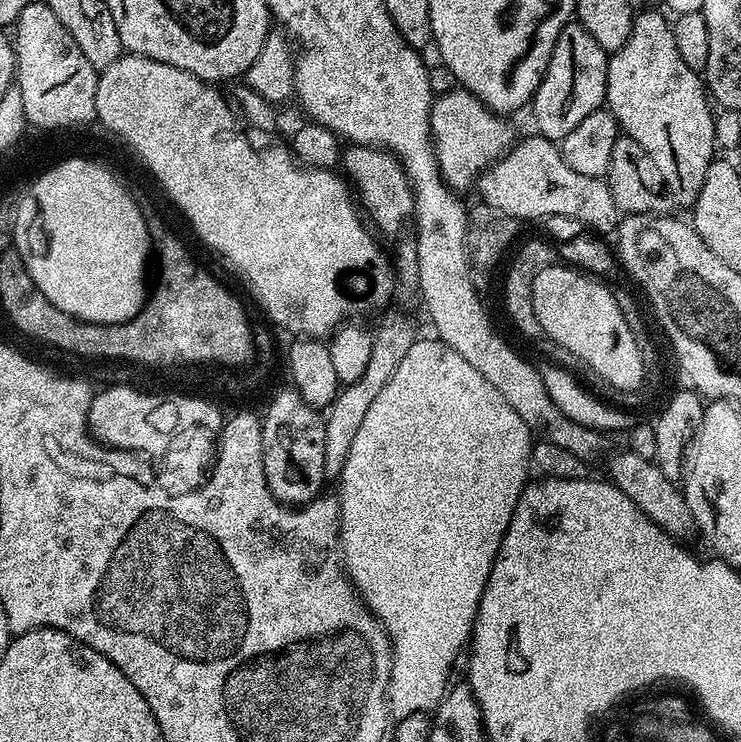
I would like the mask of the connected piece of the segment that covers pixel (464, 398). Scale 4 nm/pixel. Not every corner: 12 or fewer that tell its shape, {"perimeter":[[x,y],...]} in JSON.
{"perimeter":[[418,338],[340,471],[340,554],[435,713],[533,433]]}

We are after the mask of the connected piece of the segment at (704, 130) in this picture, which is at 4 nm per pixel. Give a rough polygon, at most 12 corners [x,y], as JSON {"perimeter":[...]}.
{"perimeter":[[637,11],[606,104],[695,204],[716,148],[710,97],[669,21]]}

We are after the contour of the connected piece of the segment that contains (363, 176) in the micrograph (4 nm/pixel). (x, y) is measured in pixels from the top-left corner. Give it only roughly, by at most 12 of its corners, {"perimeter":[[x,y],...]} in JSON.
{"perimeter":[[352,146],[342,172],[359,207],[390,238],[414,216],[391,152]]}

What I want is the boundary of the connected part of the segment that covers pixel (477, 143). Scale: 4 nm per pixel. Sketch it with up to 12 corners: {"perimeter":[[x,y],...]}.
{"perimeter":[[459,86],[433,99],[432,143],[464,194],[518,133]]}

